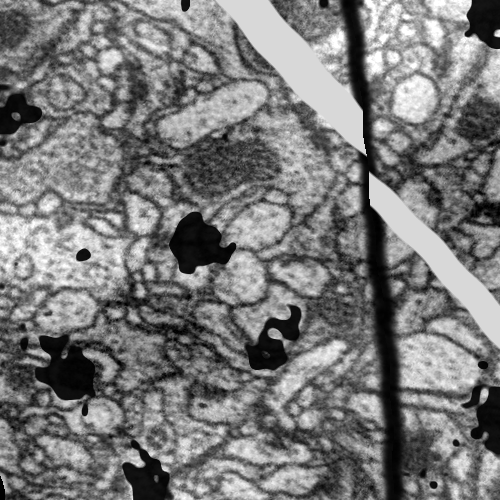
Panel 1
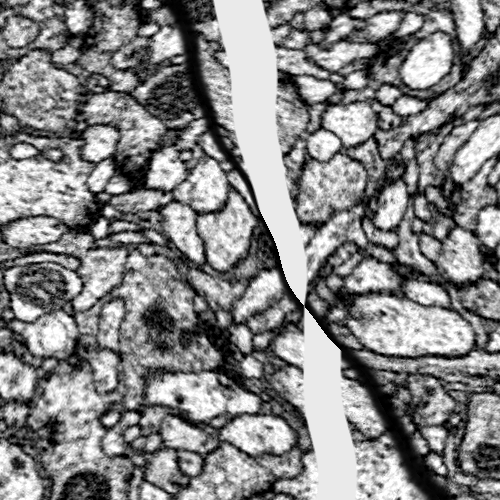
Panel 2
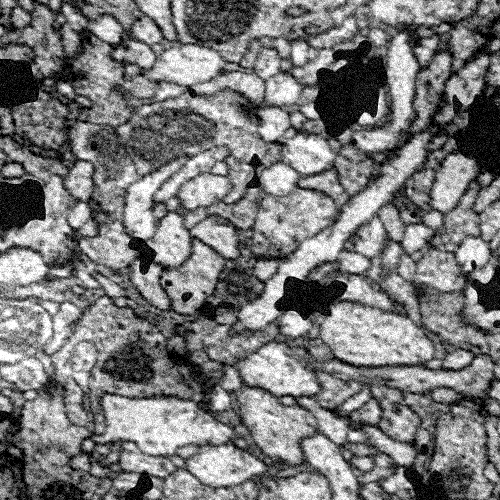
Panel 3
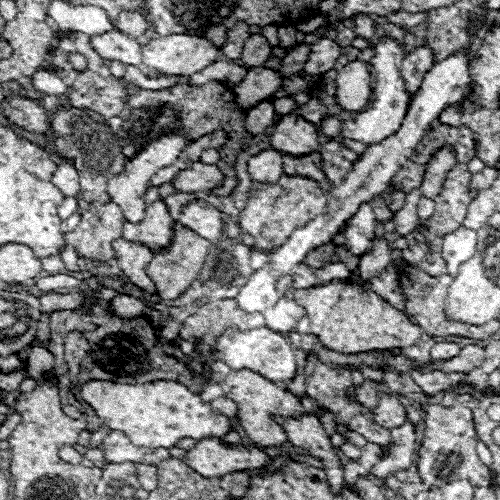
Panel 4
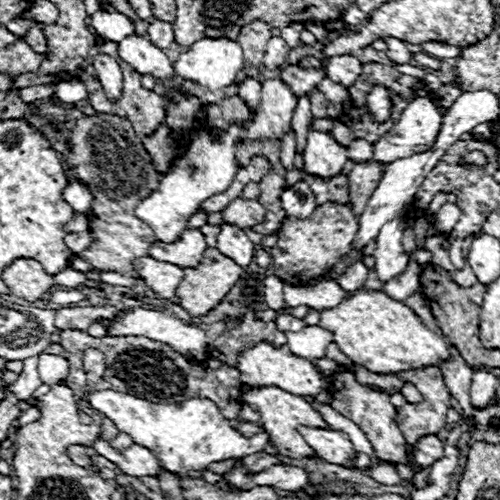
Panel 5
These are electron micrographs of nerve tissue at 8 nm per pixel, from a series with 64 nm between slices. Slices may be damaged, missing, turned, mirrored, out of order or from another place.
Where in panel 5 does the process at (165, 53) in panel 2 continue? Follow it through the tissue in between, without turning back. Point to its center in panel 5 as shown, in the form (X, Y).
(210, 62)

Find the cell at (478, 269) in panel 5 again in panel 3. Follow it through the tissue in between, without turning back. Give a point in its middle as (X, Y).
(474, 254)

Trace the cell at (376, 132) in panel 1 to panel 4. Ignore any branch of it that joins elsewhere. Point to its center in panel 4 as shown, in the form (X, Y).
(332, 127)

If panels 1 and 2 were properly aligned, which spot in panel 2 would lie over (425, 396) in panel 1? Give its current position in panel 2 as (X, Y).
(421, 365)

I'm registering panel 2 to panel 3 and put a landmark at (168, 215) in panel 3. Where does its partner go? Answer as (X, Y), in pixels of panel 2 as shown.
(199, 155)

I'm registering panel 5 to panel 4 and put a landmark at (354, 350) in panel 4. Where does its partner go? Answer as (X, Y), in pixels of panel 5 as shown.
(390, 372)

